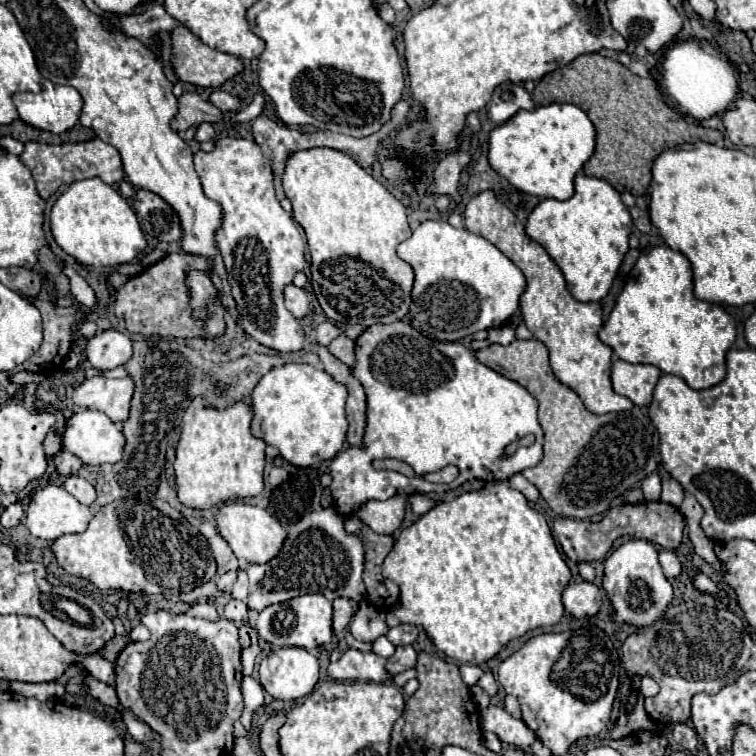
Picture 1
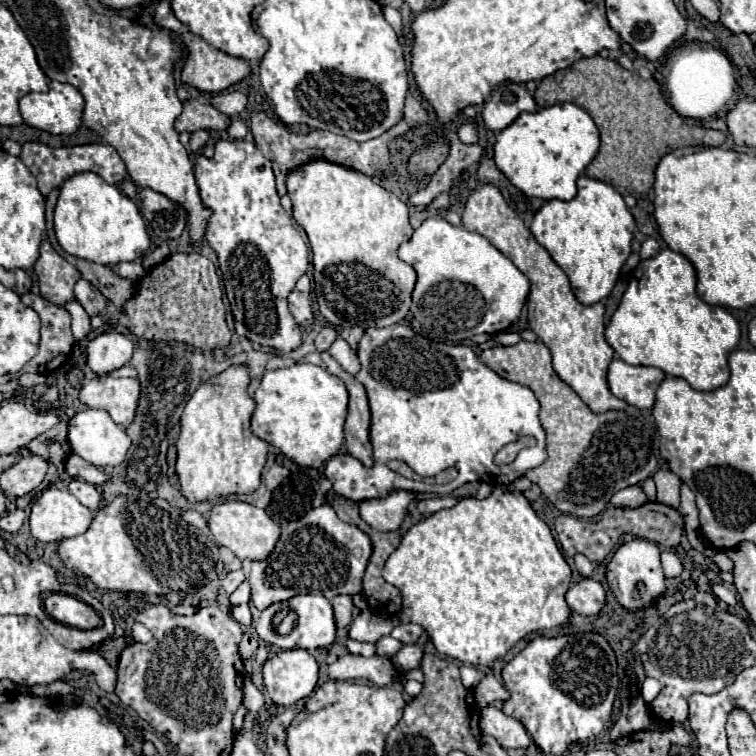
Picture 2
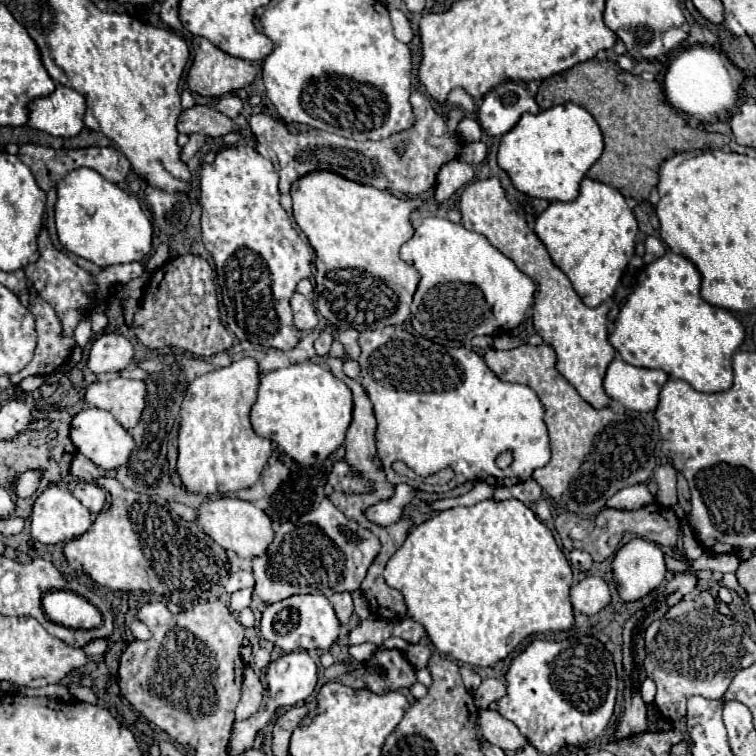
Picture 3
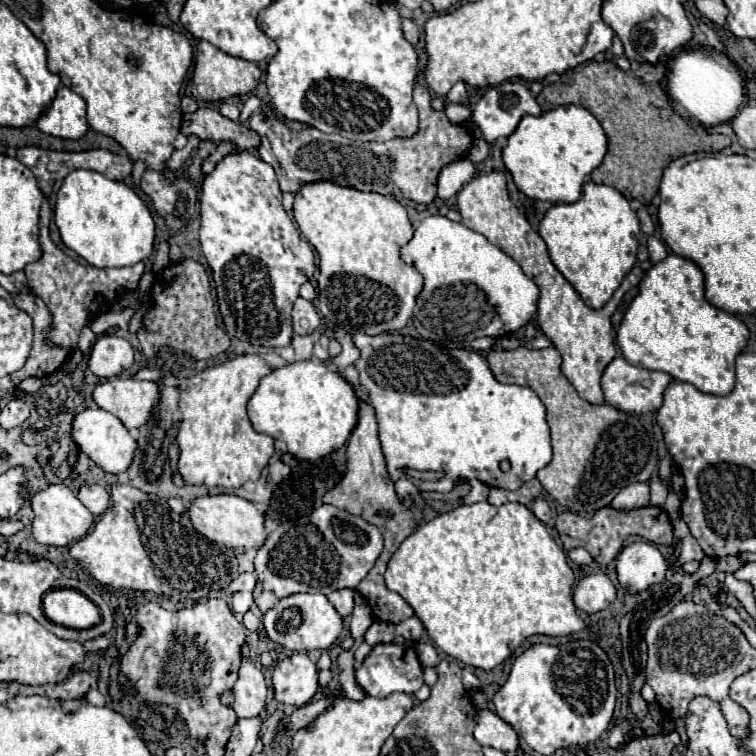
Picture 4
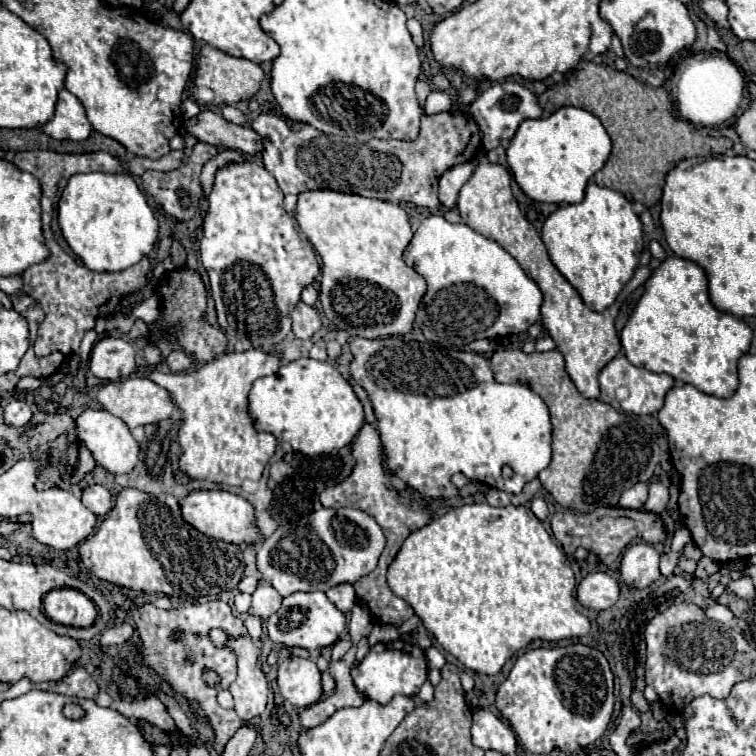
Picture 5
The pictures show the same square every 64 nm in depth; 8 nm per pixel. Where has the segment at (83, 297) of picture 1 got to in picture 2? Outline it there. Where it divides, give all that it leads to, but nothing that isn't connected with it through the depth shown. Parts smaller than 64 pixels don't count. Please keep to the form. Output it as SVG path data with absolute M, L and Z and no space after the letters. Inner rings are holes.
M78 280L78 284L74 286L74 294L76 294L76 300L82 304L82 308L90 316L104 312L106 304L108 304L108 300L100 294L100 290L96 290L88 280Z

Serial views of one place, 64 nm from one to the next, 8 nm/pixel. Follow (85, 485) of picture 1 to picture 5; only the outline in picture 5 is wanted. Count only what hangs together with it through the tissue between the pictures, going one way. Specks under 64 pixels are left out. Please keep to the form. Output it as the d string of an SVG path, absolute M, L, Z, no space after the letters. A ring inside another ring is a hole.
M88 486L82 492L82 504L96 516L106 516L112 510L112 494L104 486Z

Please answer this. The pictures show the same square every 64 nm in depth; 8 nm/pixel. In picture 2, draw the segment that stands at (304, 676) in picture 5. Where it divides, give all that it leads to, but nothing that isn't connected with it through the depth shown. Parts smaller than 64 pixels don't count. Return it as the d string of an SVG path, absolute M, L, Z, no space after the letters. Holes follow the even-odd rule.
M300 648L278 652L264 662L264 686L274 704L292 706L312 694L318 682L316 660Z

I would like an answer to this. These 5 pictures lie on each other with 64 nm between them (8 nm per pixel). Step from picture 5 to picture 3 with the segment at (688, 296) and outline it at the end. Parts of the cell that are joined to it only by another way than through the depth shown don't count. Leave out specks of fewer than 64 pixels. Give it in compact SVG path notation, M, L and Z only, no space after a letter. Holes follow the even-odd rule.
M674 252L646 264L616 318L610 344L632 366L660 368L674 378L686 380L698 392L726 392L734 380L732 356L742 346L746 332L728 310L702 300L700 282L698 268Z

